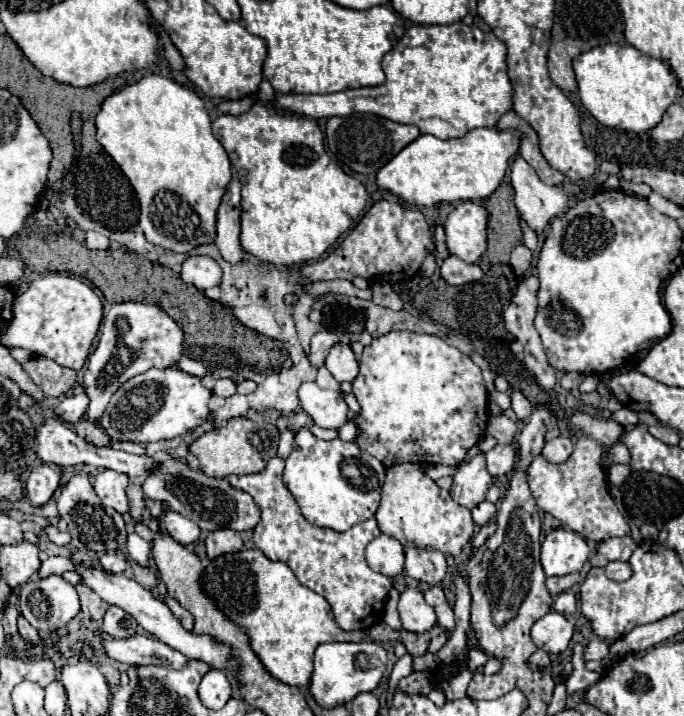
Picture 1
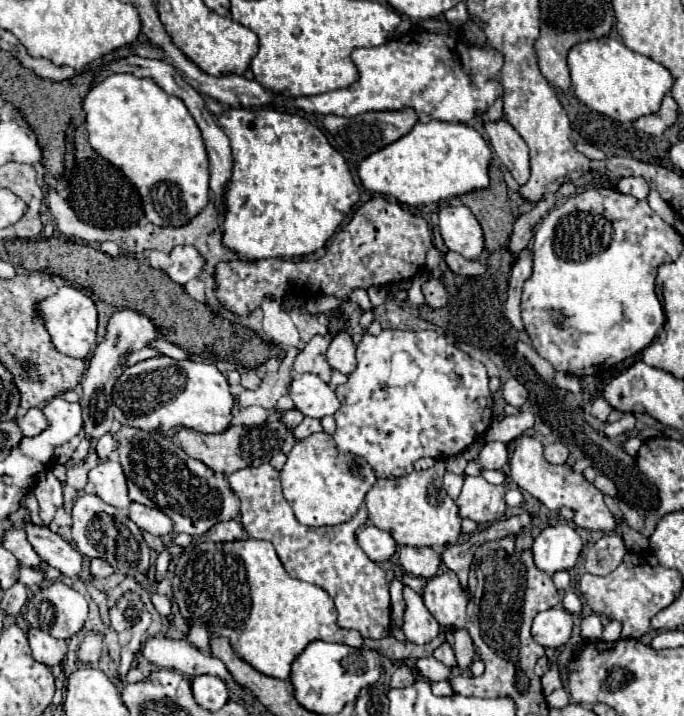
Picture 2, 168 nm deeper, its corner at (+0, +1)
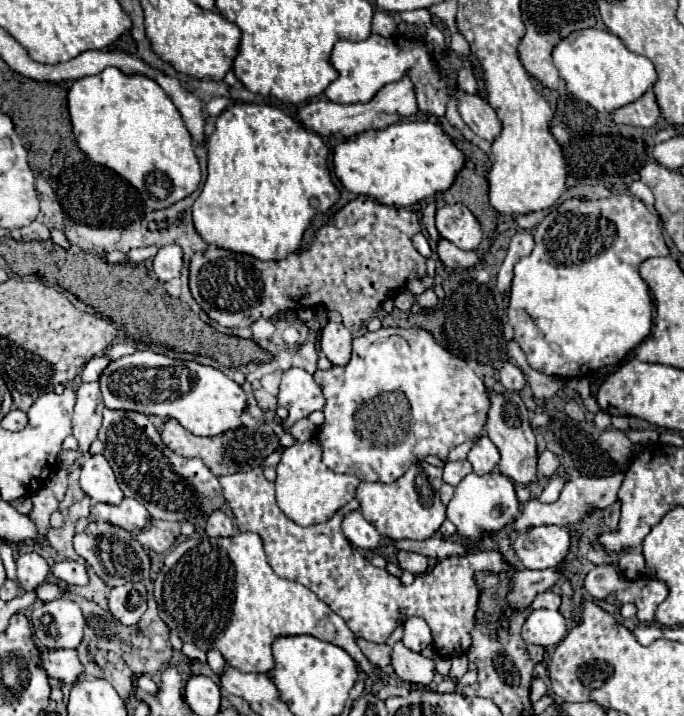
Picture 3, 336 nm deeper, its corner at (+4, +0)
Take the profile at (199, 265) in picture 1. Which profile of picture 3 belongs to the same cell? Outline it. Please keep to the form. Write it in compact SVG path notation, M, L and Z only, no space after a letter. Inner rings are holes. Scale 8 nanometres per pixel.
M175 244L163 246L153 260L153 272L161 282L169 282L173 278L179 278L181 268L183 268L183 252Z

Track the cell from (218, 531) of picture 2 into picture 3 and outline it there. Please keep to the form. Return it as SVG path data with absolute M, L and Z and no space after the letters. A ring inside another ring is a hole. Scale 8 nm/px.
M217 510L217 512L213 512L213 514L207 518L205 532L207 532L209 536L215 536L215 538L217 538L217 536L233 536L233 534L237 532L237 528L235 528L233 520L231 520L225 512Z

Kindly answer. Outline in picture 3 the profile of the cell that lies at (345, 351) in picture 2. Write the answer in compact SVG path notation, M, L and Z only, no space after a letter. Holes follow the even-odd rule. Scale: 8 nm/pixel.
M329 322L321 330L321 352L327 356L327 360L333 366L343 366L351 358L351 332L343 324Z

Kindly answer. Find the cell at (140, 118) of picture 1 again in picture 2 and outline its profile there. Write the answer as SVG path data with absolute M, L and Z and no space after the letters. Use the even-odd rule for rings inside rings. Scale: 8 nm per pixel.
M109 75L85 95L83 111L89 145L133 181L151 223L187 223L209 203L207 151L181 99L167 95L151 79Z

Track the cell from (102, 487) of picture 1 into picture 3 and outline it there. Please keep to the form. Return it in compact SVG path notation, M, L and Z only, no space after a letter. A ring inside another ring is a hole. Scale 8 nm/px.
M103 454L91 456L81 466L81 488L93 502L121 504L123 492Z

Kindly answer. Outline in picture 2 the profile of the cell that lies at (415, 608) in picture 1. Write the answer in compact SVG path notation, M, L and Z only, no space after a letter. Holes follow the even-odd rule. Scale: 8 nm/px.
M405 585L403 595L405 595L405 603L407 603L407 611L403 617L403 633L405 633L407 641L425 645L433 637L437 637L439 623L435 623L433 615L423 605L423 599L419 593L415 593L411 587Z

